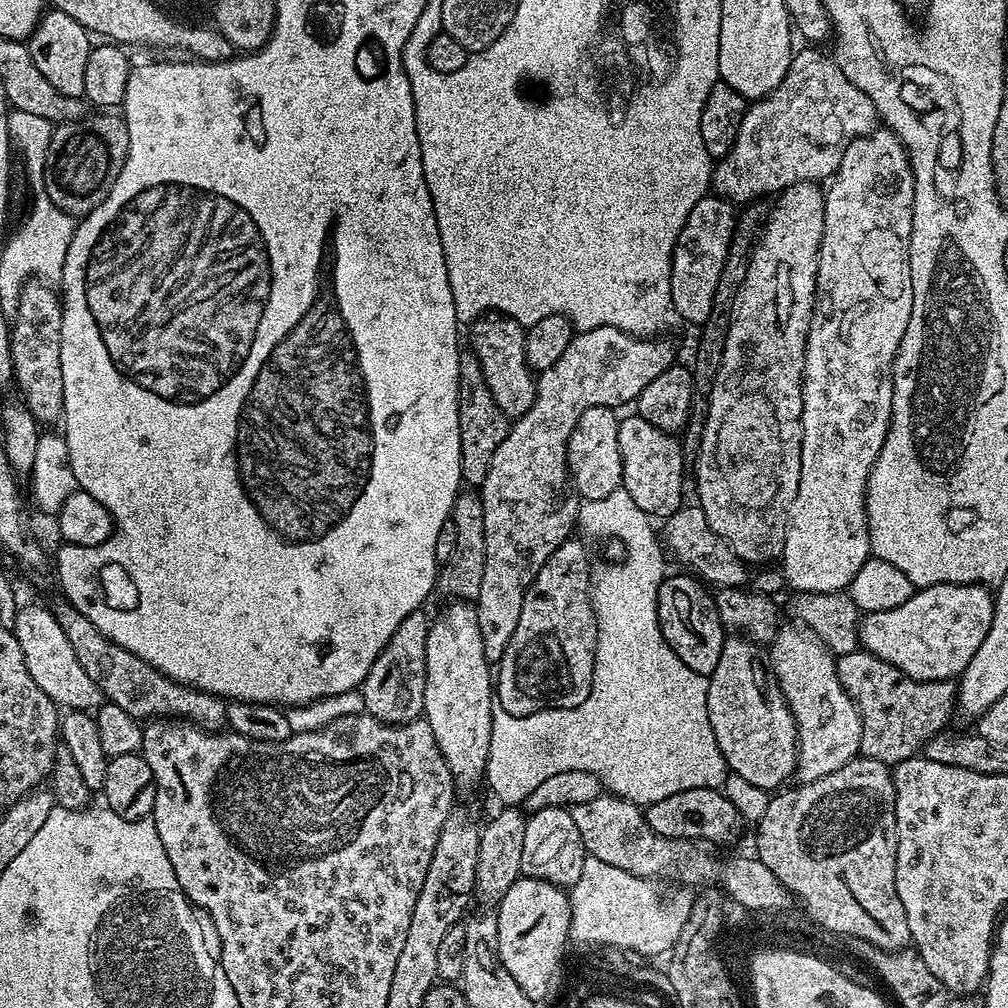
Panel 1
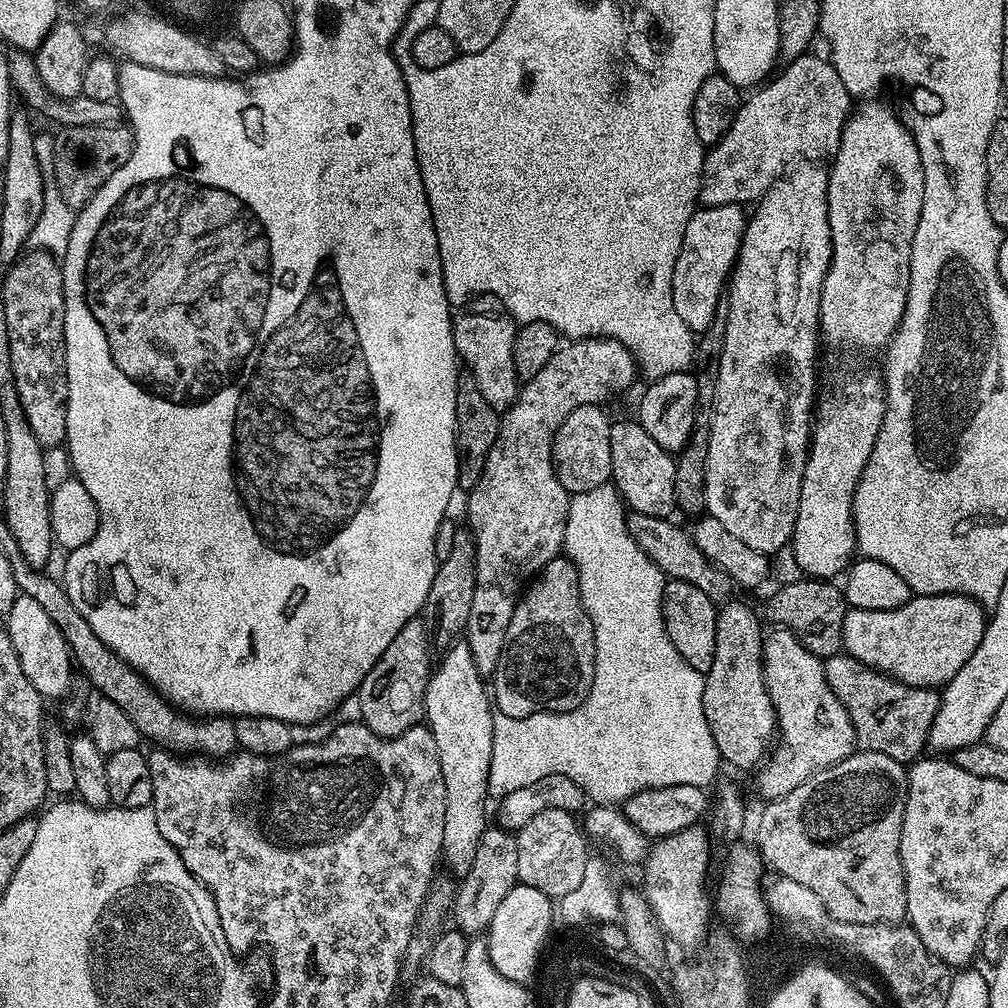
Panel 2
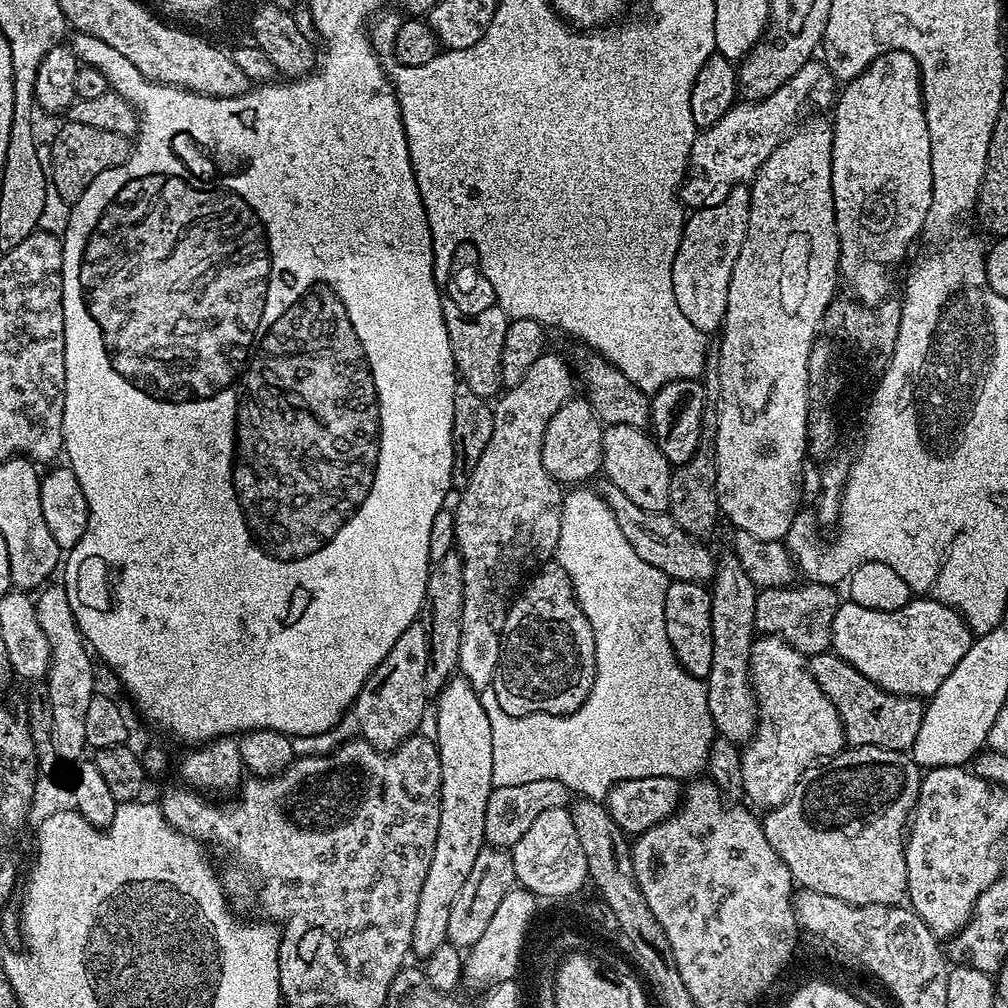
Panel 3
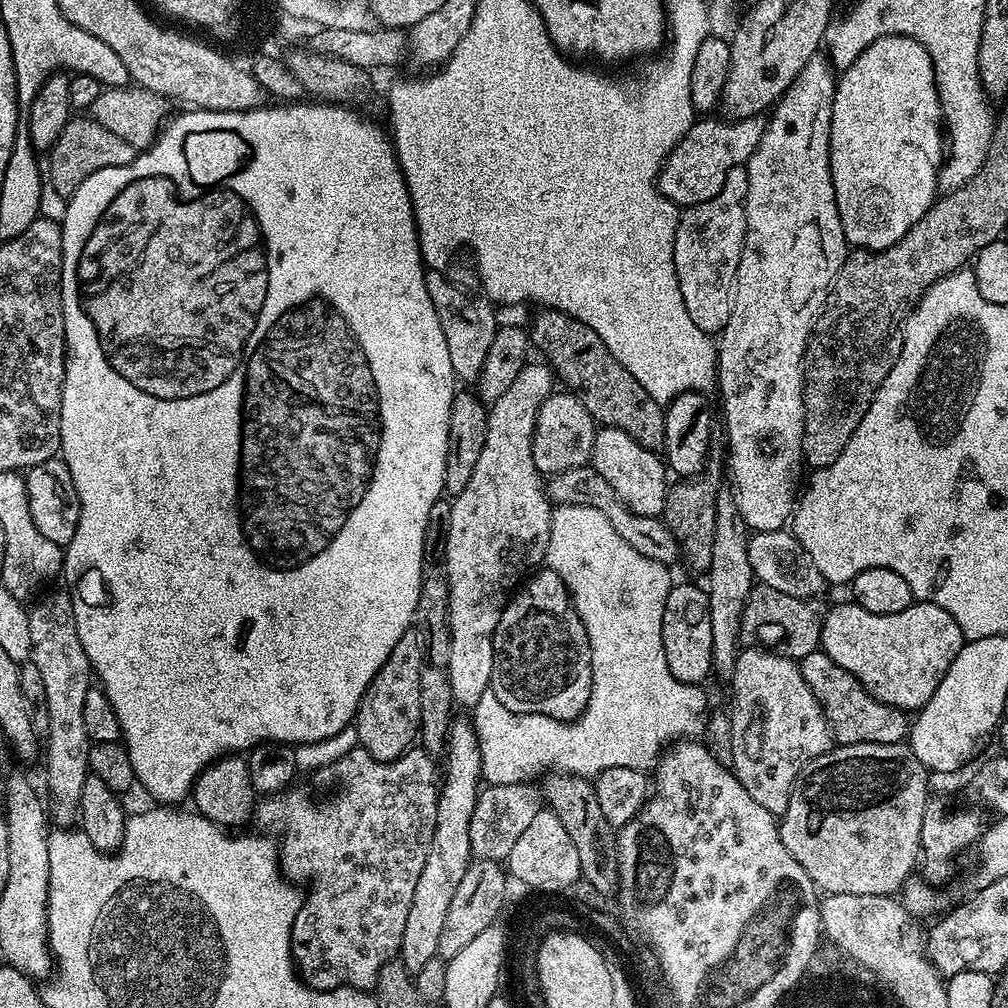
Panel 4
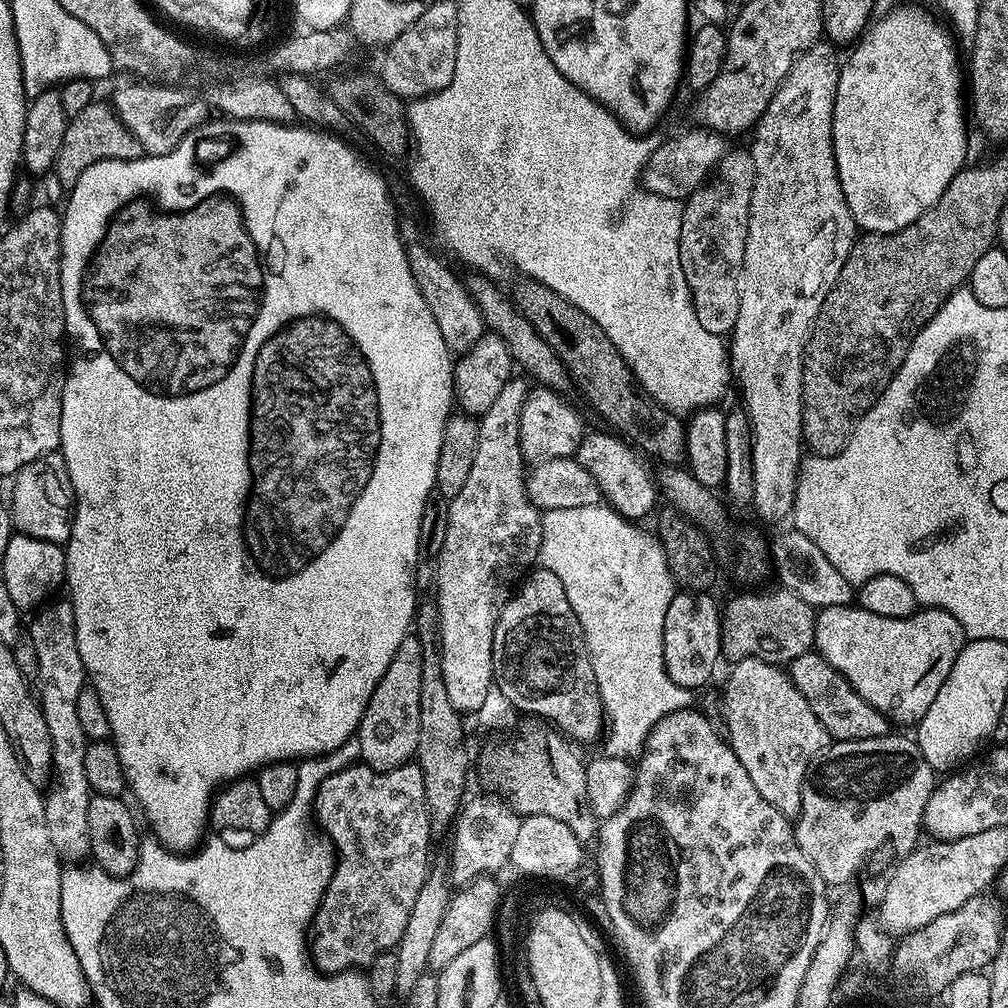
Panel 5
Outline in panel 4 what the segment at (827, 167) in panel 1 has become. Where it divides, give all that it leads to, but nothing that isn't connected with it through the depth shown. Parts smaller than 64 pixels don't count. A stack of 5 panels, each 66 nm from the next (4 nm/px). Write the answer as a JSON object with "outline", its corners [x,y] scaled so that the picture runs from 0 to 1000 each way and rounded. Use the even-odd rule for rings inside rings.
{"outline":[[[754,115],[744,117],[706,117],[691,118],[681,129],[673,141],[670,151],[666,151],[655,164],[655,174],[651,176],[651,185],[666,202],[676,207],[687,206],[696,200],[704,200],[720,181],[724,169],[741,164],[748,153],[752,141],[756,141],[759,120]]]}

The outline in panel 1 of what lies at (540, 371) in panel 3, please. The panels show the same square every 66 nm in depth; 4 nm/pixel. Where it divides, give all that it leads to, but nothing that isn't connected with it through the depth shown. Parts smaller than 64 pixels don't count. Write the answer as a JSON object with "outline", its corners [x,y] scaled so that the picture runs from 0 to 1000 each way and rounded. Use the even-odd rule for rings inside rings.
{"outline":[[[605,323],[572,328],[558,355],[554,355],[546,367],[531,374],[530,399],[520,411],[507,418],[502,435],[498,435],[494,446],[490,446],[486,466],[482,466],[482,474],[474,482],[482,522],[482,565],[478,565],[478,581],[470,596],[474,625],[485,652],[495,652],[502,637],[506,637],[506,629],[510,629],[514,609],[518,607],[520,584],[528,580],[542,554],[546,554],[546,550],[550,550],[550,546],[554,546],[554,542],[564,535],[572,523],[573,493],[563,470],[562,453],[563,436],[573,415],[577,415],[585,403],[611,407],[614,401],[626,402],[631,393],[637,391],[641,379],[649,379],[657,367],[668,364],[671,345],[659,336],[663,335],[629,333]]]}

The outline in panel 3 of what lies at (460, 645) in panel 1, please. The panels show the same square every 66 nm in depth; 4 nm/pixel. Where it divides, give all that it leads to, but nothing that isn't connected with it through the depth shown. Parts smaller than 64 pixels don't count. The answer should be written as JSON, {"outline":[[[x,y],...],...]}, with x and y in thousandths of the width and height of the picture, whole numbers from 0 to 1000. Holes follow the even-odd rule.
{"outline":[[[453,669],[431,694],[431,733],[438,760],[435,835],[431,835],[431,851],[427,851],[427,863],[423,863],[423,875],[419,875],[419,887],[415,887],[415,901],[411,903],[410,949],[424,950],[443,934],[442,918],[446,915],[446,899],[450,899],[454,883],[458,883],[470,854],[482,840],[482,796],[489,784],[488,725],[476,691],[477,688]]]}

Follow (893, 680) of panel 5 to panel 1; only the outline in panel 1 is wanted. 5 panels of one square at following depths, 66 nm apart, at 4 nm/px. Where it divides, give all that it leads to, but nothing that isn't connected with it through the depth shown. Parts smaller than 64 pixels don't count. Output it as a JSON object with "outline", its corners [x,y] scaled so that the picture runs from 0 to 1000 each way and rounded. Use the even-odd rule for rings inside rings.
{"outline":[[[928,579],[906,586],[905,592],[887,605],[862,607],[853,617],[852,642],[867,649],[883,661],[891,661],[895,669],[908,675],[948,675],[962,661],[962,653],[970,649],[970,641],[982,626],[988,596],[975,579]]]}

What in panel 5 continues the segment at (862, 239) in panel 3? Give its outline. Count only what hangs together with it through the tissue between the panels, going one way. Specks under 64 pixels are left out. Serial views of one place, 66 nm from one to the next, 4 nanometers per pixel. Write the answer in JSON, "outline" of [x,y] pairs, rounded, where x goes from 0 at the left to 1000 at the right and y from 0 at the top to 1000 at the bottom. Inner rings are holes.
{"outline":[[[890,6],[885,9],[884,12],[878,12],[872,17],[874,20],[866,19],[864,23],[860,25],[859,31],[848,41],[847,49],[841,56],[837,63],[833,65],[833,76],[831,77],[831,85],[829,86],[829,96],[827,97],[827,113],[825,114],[825,144],[827,145],[827,157],[829,158],[829,168],[831,169],[831,177],[835,181],[835,192],[839,196],[839,200],[843,204],[843,212],[847,216],[850,227],[857,232],[868,232],[871,234],[881,234],[885,230],[895,228],[899,224],[903,224],[903,220],[907,220],[912,214],[915,213],[919,208],[923,208],[923,204],[927,204],[927,200],[931,200],[931,196],[935,196],[935,192],[938,188],[938,185],[942,185],[942,181],[948,174],[951,173],[952,168],[957,166],[958,159],[956,157],[961,156],[960,150],[960,136],[962,134],[962,128],[960,123],[956,120],[956,111],[958,115],[958,83],[952,80],[952,71],[954,75],[954,67],[948,64],[948,44],[949,41],[946,39],[945,33],[941,31],[939,27],[936,28],[931,21],[925,16],[920,16],[913,8],[896,8],[896,6]]]}

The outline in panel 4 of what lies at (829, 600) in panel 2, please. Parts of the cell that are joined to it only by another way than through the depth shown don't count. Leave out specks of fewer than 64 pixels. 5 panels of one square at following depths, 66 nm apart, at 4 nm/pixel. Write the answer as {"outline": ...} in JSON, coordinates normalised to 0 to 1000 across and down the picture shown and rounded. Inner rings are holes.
{"outline":[[[747,582],[744,593],[736,605],[734,630],[743,640],[753,641],[763,647],[771,647],[774,651],[792,657],[800,653],[800,649],[813,643],[819,606],[817,597],[813,593],[805,595],[788,593],[784,589],[776,589],[776,585],[767,583]]]}

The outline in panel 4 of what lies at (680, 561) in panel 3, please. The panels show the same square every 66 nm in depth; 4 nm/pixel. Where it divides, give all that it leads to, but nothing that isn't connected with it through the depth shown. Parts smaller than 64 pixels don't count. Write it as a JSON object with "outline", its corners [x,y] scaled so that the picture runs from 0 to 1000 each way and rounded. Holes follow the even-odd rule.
{"outline":[[[586,462],[547,469],[542,476],[542,487],[549,501],[581,502],[601,510],[609,526],[617,533],[617,538],[625,538],[625,542],[629,542],[633,550],[664,562],[670,561],[670,556],[676,555],[675,539],[669,534],[669,530],[665,530],[658,515],[655,512],[629,510],[629,506],[622,504],[613,494],[613,490],[609,490],[605,478],[601,478],[601,474],[597,474],[597,470],[593,470],[593,466],[589,466]]]}

